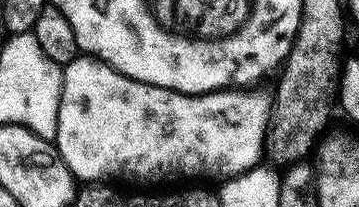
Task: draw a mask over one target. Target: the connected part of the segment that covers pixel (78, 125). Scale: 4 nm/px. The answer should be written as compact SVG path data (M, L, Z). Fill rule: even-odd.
M80 57L63 67L63 88L61 89L61 101L57 113L57 133L54 144L59 149L59 156L65 161L72 175L79 181L115 181L111 179L159 179L162 175L188 175L191 181L203 181L199 179L219 179L226 181L235 175L243 175L252 167L260 166L265 155L267 132L271 126L271 112L273 99L270 94L259 89L222 89L219 91L207 91L203 95L186 95L173 89L165 89L157 85L142 83L136 79L125 77L120 71L115 71L107 63L94 57Z

